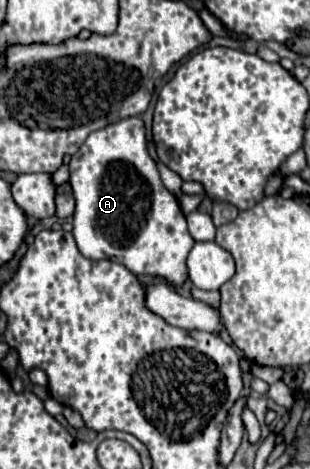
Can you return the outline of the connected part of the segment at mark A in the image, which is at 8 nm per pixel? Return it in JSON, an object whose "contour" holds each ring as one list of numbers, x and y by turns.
{"contour":[[126,117,90,133,70,159,70,185,76,199,72,233,84,257,112,259,122,263,134,275,162,277,174,287,182,287,188,281,186,257,196,241,188,233,186,217,176,195,172,195,160,181,158,165,146,149,146,133,140,117]]}

